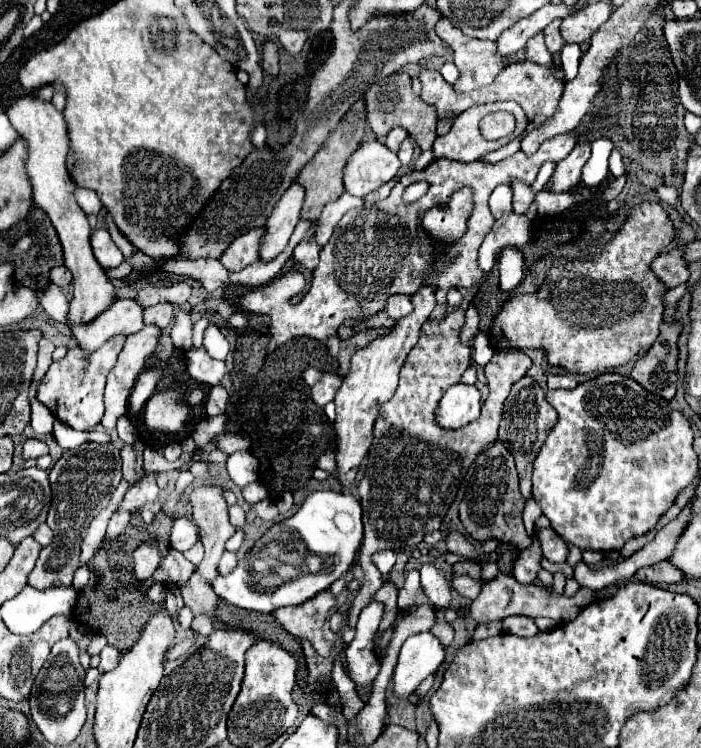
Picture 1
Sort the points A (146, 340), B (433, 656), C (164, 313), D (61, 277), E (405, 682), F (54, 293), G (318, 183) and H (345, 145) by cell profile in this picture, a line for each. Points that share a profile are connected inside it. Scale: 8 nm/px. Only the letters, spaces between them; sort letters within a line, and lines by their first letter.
A
B E
C
D
F
G H

